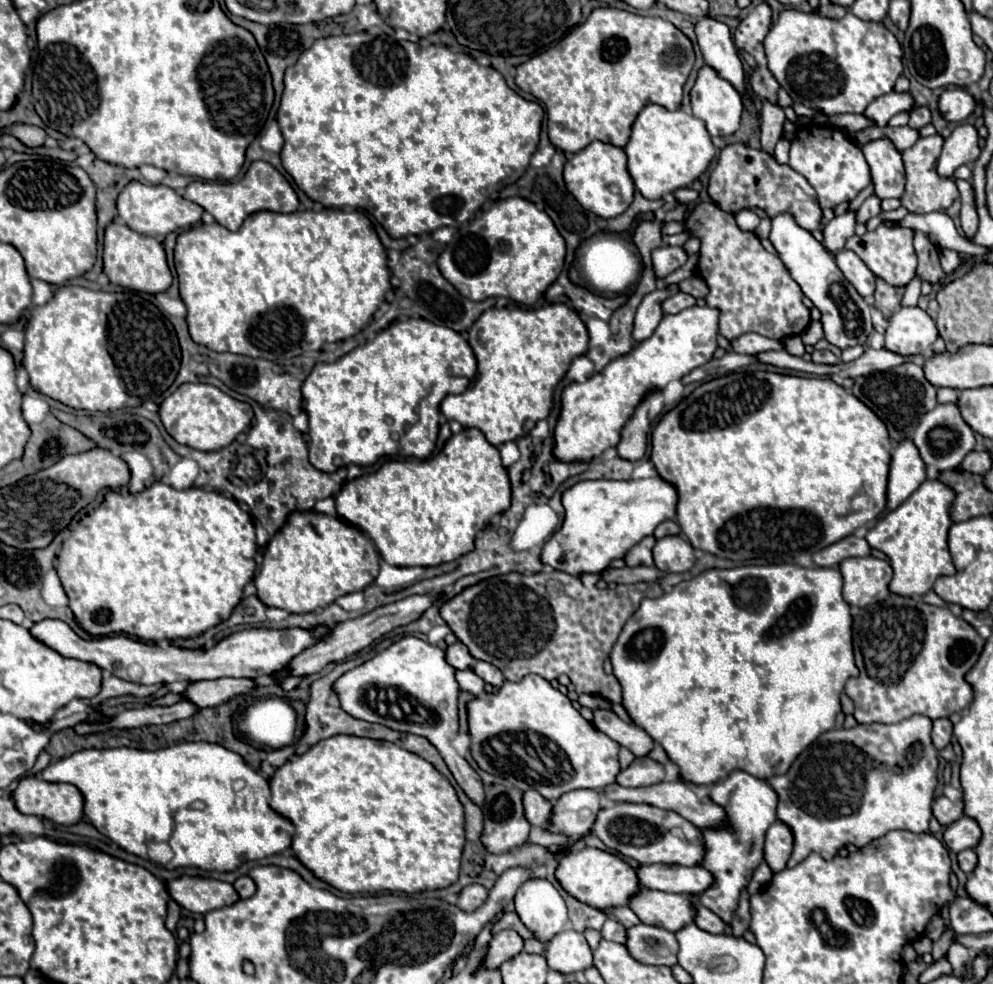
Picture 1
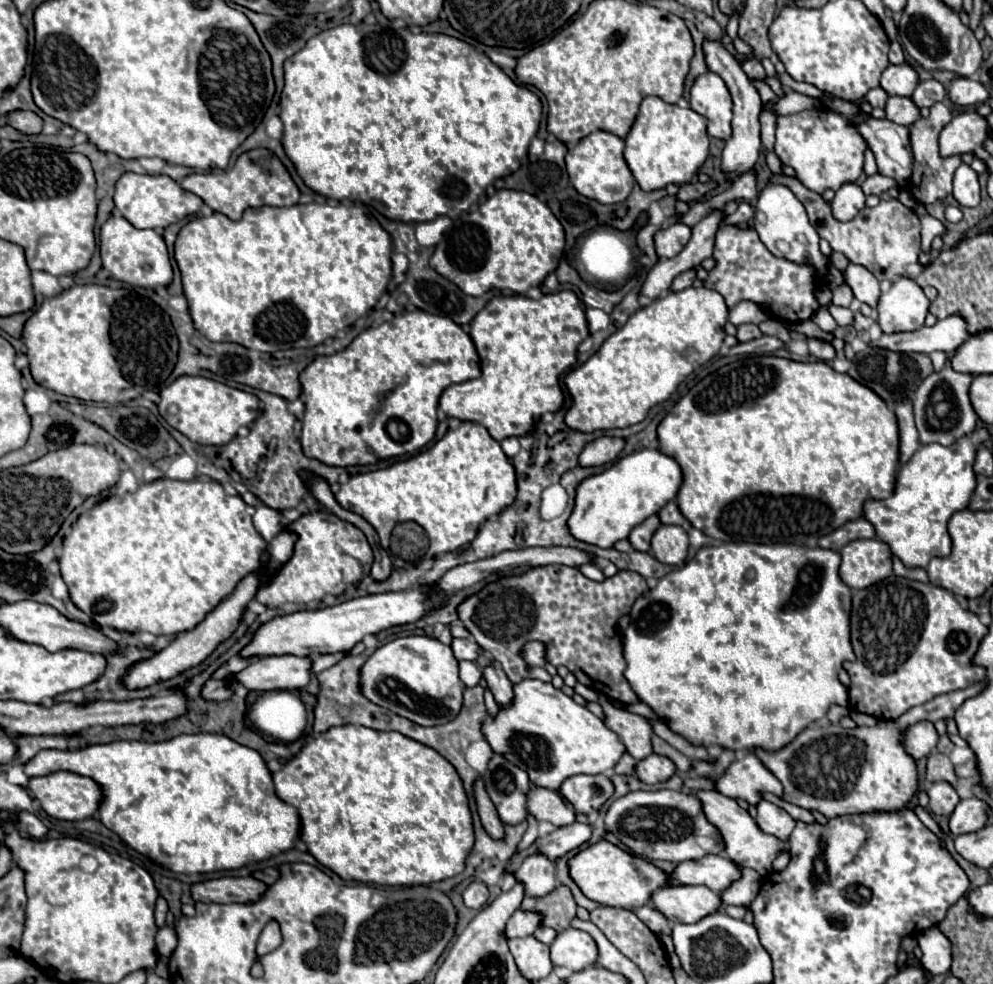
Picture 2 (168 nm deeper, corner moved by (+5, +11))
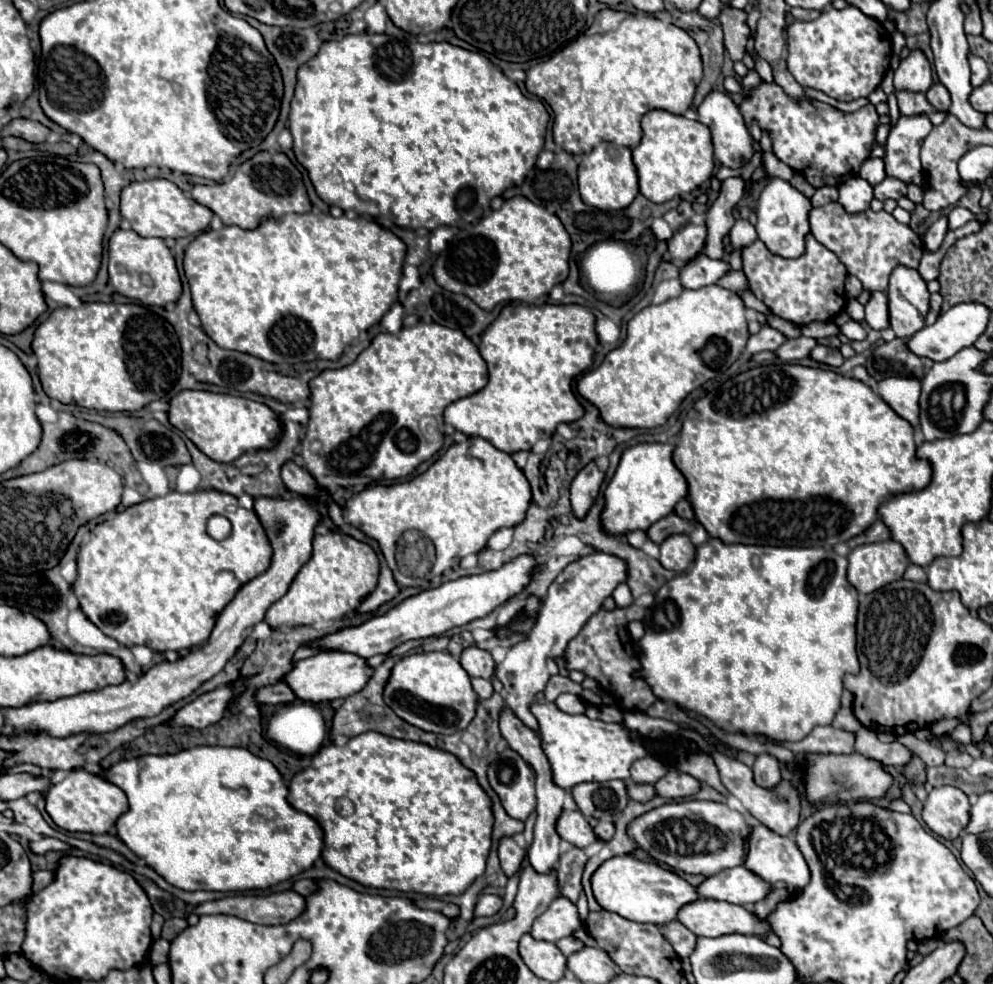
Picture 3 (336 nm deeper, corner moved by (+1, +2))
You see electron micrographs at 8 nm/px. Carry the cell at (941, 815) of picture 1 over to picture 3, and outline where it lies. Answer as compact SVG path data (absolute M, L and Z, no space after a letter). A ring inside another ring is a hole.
M939 786L929 792L923 808L925 824L939 836L953 840L969 822L967 794L953 786Z

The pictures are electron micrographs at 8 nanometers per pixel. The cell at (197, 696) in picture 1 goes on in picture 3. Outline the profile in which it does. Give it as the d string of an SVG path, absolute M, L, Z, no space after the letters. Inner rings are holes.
M321 652L311 658L295 662L293 668L283 676L283 684L287 684L299 700L317 704L323 700L347 698L359 692L367 684L367 678L369 678L369 668L365 666L363 658L347 652Z

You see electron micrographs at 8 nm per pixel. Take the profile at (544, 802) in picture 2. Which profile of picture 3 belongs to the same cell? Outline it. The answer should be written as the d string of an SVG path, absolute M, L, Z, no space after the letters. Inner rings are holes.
M563 810L563 814L559 814L559 822L555 824L555 828L563 840L571 842L577 848L585 848L595 842L593 828L579 810Z

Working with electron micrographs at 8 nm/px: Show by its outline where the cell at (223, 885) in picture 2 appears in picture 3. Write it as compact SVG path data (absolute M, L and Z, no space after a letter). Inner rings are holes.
M271 892L265 896L235 894L205 902L195 914L231 914L255 924L287 924L305 910L305 900L297 892Z

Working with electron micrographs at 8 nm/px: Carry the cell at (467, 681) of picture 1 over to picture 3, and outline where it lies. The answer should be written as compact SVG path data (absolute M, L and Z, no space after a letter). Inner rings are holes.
M471 678L471 684L473 684L473 690L475 694L483 700L483 698L489 698L493 694L493 688L491 688L491 680L485 680L485 678Z

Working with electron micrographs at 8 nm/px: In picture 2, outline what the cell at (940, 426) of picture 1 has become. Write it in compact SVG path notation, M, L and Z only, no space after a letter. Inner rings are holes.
M947 357L945 367L937 373L933 371L929 377L923 379L923 383L917 387L913 397L913 409L915 409L915 423L919 429L921 443L941 443L951 445L959 437L971 433L977 427L977 413L971 407L969 401L969 385L973 381L973 375L969 373L957 373L951 367L951 357Z

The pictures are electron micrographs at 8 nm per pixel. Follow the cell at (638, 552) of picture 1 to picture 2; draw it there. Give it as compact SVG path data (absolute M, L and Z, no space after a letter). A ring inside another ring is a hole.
M651 515L649 519L645 519L641 525L637 525L633 531L631 531L631 535L629 535L629 541L633 543L633 547L637 549L637 551L649 551L649 543L651 543L651 537L653 537L653 533L657 531L657 527L661 525L661 521L659 521L659 515Z

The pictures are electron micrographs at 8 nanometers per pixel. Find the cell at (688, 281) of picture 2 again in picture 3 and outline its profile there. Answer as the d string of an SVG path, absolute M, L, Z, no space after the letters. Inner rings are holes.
M699 254L695 260L685 264L681 268L681 286L689 290L697 290L703 286L715 284L725 272L729 270L729 264L723 260L711 260L703 254Z

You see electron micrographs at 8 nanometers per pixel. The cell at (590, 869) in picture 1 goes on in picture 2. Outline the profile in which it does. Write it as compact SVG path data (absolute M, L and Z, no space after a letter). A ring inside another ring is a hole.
M609 841L595 843L595 845L587 847L585 851L577 853L569 861L569 869L571 869L573 881L583 889L583 893L589 899L593 899L601 905L619 907L619 909L643 907L651 901L651 895L659 887L671 885L669 873L661 871L659 867L655 867L651 861L647 861L643 857L635 857L635 855L619 849L617 845L613 845Z

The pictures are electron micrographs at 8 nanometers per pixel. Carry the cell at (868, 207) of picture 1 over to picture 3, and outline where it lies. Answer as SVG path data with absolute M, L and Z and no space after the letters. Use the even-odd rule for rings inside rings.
M885 178L883 182L879 182L879 184L875 186L873 194L875 194L875 198L881 200L881 202L887 200L887 198L899 200L901 196L907 194L907 186L905 186L903 182L899 182L899 180L895 180L895 178Z

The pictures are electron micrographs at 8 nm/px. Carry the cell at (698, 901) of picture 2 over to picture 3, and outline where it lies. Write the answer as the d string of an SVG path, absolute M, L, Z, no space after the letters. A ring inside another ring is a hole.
M697 898L681 906L677 920L685 924L695 936L711 936L711 938L733 932L761 936L771 930L769 924L765 920L755 918L749 908L707 898Z

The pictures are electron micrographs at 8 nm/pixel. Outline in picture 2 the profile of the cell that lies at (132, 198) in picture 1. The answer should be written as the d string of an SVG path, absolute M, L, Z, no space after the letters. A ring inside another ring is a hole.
M123 173L115 185L115 207L137 229L165 229L167 225L195 215L203 207L203 199L185 191L167 175L137 175Z

